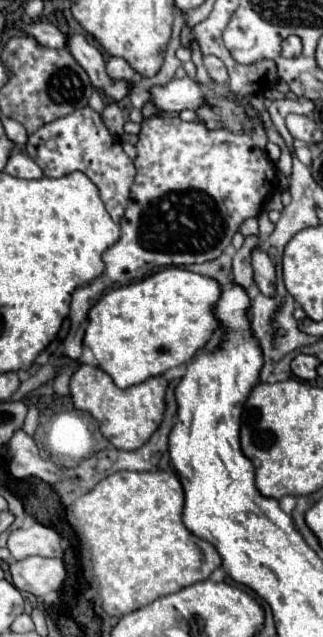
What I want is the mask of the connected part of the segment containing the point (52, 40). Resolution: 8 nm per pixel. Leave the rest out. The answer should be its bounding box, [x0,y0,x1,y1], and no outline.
[19,21,67,49]

